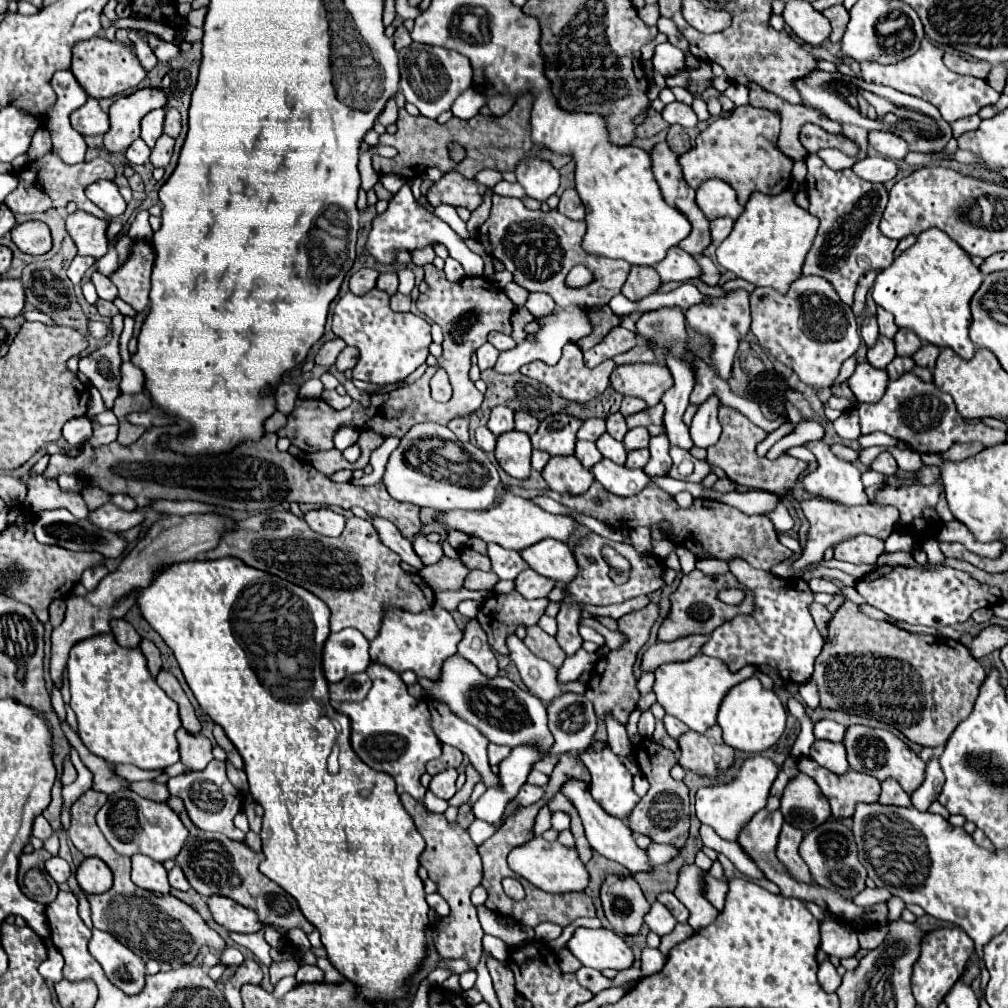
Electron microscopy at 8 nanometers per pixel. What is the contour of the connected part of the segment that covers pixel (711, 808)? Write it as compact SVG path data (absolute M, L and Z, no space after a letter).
M759 754L747 758L731 782L717 784L717 786L705 786L705 788L697 790L695 814L697 814L699 822L711 826L721 838L737 840L737 830L741 830L741 826L745 822L749 822L749 818L757 810L765 808L769 788L771 788L773 780L777 778L777 774L779 774L779 766L771 758L765 758Z

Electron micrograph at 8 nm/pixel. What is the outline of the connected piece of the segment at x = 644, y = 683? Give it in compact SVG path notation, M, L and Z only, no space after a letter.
M654 672L643 673L637 681L637 688L641 696L648 694L653 687L655 680Z

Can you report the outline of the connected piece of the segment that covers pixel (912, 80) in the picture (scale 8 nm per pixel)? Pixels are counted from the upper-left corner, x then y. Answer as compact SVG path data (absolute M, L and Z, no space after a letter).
M925 38L921 40L921 48L913 56L909 56L909 58L897 62L897 64L883 66L883 64L875 64L875 62L863 62L861 64L861 78L865 82L885 84L885 86L891 86L899 92L907 92L911 96L917 96L921 100L931 102L947 122L955 122L959 118L973 116L983 106L995 104L1001 96L985 80L979 80L979 78L973 78L973 76L959 76L959 74L951 72L943 64L943 50L933 46Z

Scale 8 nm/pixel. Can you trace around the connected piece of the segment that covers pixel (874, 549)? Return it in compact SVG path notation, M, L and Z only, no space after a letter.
M857 534L853 538L841 540L835 548L835 560L843 560L851 564L875 566L881 554L883 554L883 542L867 534Z

